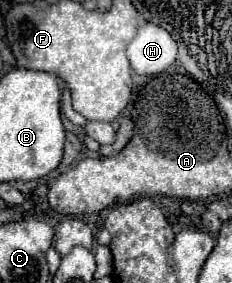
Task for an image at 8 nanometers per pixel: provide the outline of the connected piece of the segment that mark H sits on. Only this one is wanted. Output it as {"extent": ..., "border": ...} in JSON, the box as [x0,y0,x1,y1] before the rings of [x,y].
{"extent":[126,22,178,76],"border":[[[146,22],[128,44],[126,56],[136,74],[152,76],[168,70],[176,60],[176,52],[178,46],[174,38],[162,26]]]}

